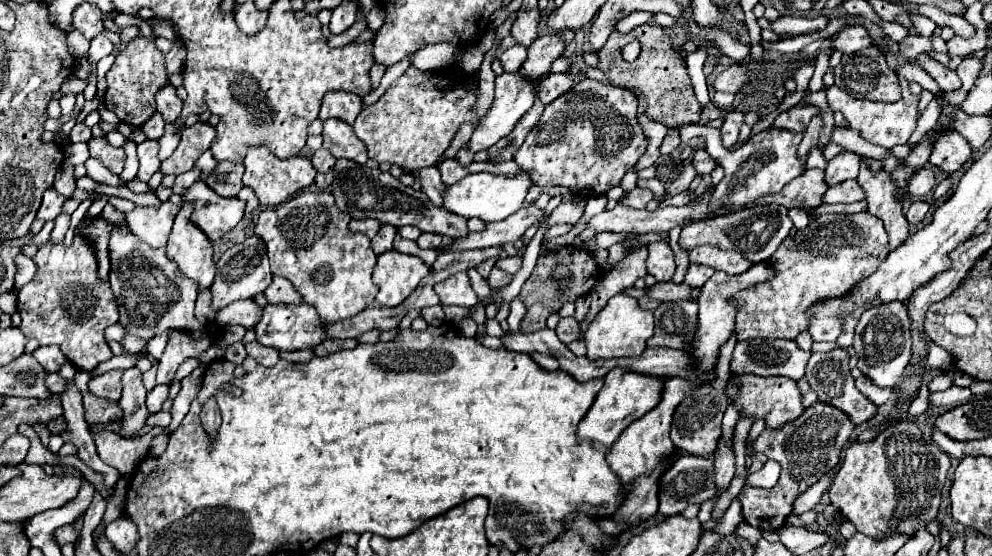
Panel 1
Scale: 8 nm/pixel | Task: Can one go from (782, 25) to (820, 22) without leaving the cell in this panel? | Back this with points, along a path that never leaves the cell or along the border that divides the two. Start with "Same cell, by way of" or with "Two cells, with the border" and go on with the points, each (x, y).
Same cell, by way of (801, 25)

